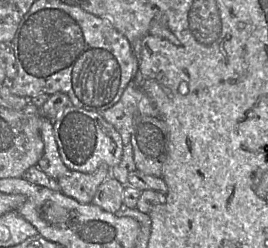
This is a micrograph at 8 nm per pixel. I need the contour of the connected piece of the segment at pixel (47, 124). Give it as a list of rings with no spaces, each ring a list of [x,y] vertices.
[[[44,116],[42,117],[41,136],[44,142],[44,152],[37,167],[54,179],[68,174],[70,169],[63,163],[54,137],[53,120]]]

